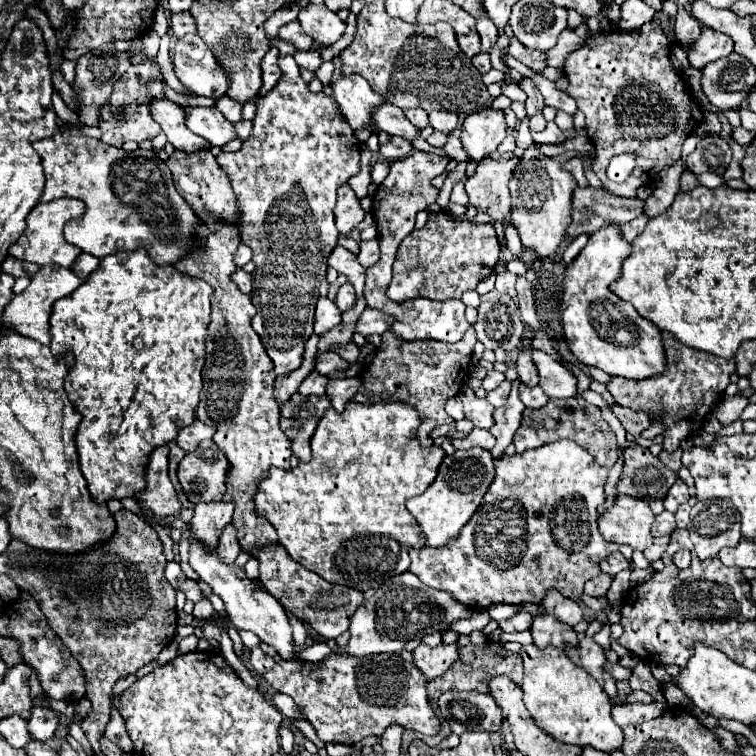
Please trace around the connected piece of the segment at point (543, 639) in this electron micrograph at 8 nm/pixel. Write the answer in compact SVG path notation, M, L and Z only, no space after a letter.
M552 614L534 616L532 636L534 644L538 644L540 648L546 648L548 644L562 648L566 642L572 646L578 644L578 634L574 632L574 628L564 622L558 622L558 618L554 618Z

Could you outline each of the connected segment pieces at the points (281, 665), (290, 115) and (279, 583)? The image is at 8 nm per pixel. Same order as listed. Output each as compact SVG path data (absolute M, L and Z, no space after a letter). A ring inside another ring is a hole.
M328 654L322 662L310 664L304 660L276 660L276 666L264 674L266 682L282 692L294 698L298 710L302 716L314 726L316 736L322 742L340 742L340 744L356 744L364 740L366 736L380 736L390 722L402 724L404 728L418 730L422 734L436 734L440 728L440 720L432 712L428 698L426 698L426 678L424 674L414 666L414 662L402 660L400 654L370 654L364 658L356 656L340 656L340 654Z
M280 56L280 70L282 70L282 78L278 80L278 84L268 92L264 94L260 100L256 100L256 116L252 120L254 124L254 130L252 130L252 136L242 144L242 148L238 152L229 152L225 155L225 152L221 152L218 155L218 164L220 168L226 172L226 176L230 178L232 182L232 190L236 192L236 198L238 198L238 228L240 228L240 236L242 236L242 242L248 244L254 252L252 260L256 264L256 272L254 272L254 290L252 290L252 302L256 306L256 316L252 318L252 328L256 330L256 334L262 338L264 342L264 348L268 352L268 356L272 358L274 362L274 372L276 374L288 374L292 370L296 370L300 364L302 364L302 356L304 356L304 344L306 340L310 338L312 334L312 322L314 322L314 306L316 306L316 300L318 300L318 286L320 282L326 278L326 268L328 268L328 256L332 252L332 248L336 246L336 240L338 240L338 230L336 230L334 214L332 210L336 205L336 190L338 186L346 184L350 176L354 176L360 168L358 168L358 162L360 162L360 148L358 148L358 140L354 136L354 130L350 128L350 124L342 118L338 106L334 106L334 100L332 100L332 108L326 108L326 94L314 94L308 90L308 84L302 80L300 72L298 72L298 64L294 62L292 56Z
M278 542L266 544L260 550L250 550L250 554L260 562L260 582L274 596L284 598L282 600L284 608L290 610L300 622L310 624L324 638L338 638L340 634L344 634L348 630L354 610L364 602L364 594L360 590L326 582L324 578L320 578L312 570L308 570L302 564L298 564L296 560L292 560L292 556ZM292 594L294 596L298 594L298 596L304 596L304 598L294 600L294 604L292 604L292 600L290 600Z

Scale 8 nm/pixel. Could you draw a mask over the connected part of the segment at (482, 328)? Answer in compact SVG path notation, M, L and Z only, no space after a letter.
M492 290L482 296L478 308L478 322L474 324L478 340L488 348L502 348L512 352L520 346L524 334L524 322L518 316L518 306L508 294Z

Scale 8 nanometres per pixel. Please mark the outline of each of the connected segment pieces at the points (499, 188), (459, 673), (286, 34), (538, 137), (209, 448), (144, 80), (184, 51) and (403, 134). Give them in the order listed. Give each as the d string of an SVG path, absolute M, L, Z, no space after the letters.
M498 150L478 162L476 174L466 178L466 194L470 204L492 218L492 222L502 222L506 226L506 218L512 216L510 192L508 192L508 176L502 172L492 172L492 168L516 168L518 158L514 154L500 154Z
M484 642L484 650L480 646L468 644L468 646L460 646L458 648L460 656L458 660L450 666L450 670L446 670L444 676L434 678L428 682L428 692L446 692L446 690L478 690L478 692L488 692L488 680L492 676L498 674L506 674L510 676L510 680L514 680L518 686L522 684L522 658L518 652L510 652L506 650L502 644L498 642Z
M294 20L290 24L284 24L278 30L278 38L284 40L284 42L292 42L298 50L310 50L312 48L312 38L308 38L308 34L302 30L298 20Z
M548 122L542 132L530 132L530 134L536 142L542 142L542 144L558 144L564 140L564 134L558 130L554 122Z
M206 440L198 450L186 454L178 464L178 480L190 502L222 500L226 492L226 456L214 440Z
M150 62L130 66L130 70L122 74L122 78L114 86L110 102L106 106L102 106L102 118L100 118L98 126L102 130L102 140L106 144L120 148L128 140L134 140L134 142L152 140L160 132L160 126L150 116L148 104L150 104L150 98L156 98L156 96L164 98L162 80L164 78L162 78L160 68Z
M186 34L178 38L172 52L172 64L178 80L198 96L220 98L226 94L226 72L214 60L210 48L198 34Z
M394 104L380 106L374 112L374 122L380 130L384 130L392 136L400 136L400 138L406 138L406 140L420 138L420 130L416 126L412 126L412 122L404 116L404 112Z

